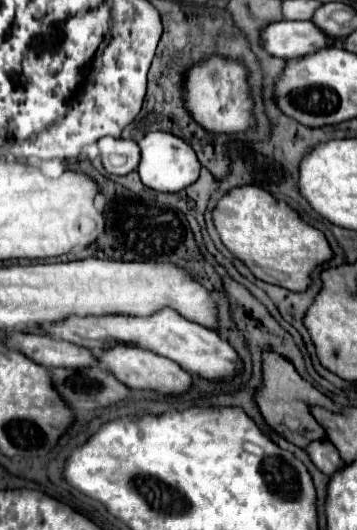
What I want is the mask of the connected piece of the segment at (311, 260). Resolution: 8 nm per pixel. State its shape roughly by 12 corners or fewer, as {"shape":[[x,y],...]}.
{"shape":[[255,185],[213,221],[257,279],[307,291],[329,241]]}

